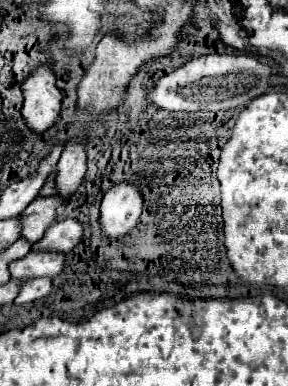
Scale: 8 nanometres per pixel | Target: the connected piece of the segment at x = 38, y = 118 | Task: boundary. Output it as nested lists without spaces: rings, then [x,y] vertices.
[[[49,66],[35,68],[23,80],[23,118],[33,132],[45,132],[55,124],[61,110],[61,92],[55,86],[55,74]]]

